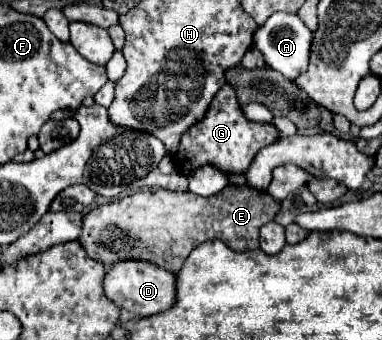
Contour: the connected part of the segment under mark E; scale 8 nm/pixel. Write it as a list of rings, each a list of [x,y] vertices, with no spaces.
[[[227,185],[213,197],[199,197],[191,191],[139,191],[131,197],[91,209],[81,225],[79,245],[87,255],[105,267],[121,259],[145,259],[171,273],[177,273],[189,253],[209,241],[219,239],[233,251],[253,251],[259,247],[259,229],[275,219],[279,203],[269,193],[249,185]]]

